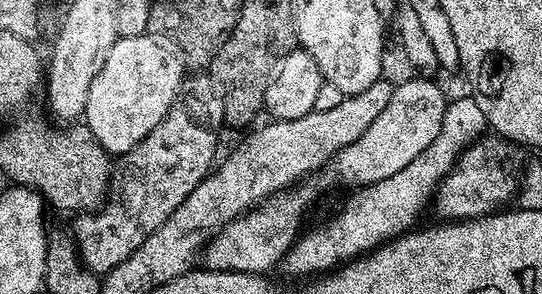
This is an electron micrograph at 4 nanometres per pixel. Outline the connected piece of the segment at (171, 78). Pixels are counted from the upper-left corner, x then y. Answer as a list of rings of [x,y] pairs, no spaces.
[[[120,36],[110,54],[106,54],[106,62],[102,62],[102,70],[98,70],[98,78],[94,78],[86,94],[83,123],[110,154],[137,148],[166,117],[170,102],[179,93],[177,85],[184,69],[179,55],[157,37]]]

